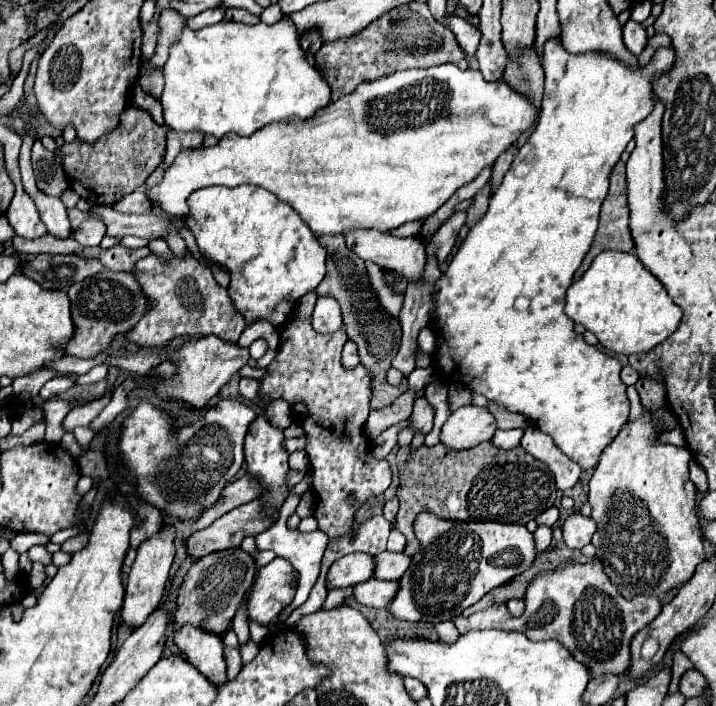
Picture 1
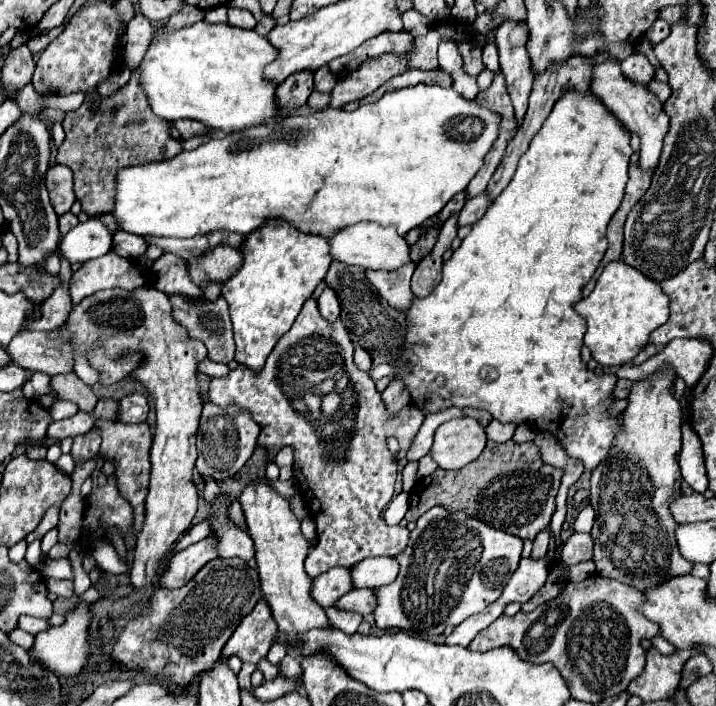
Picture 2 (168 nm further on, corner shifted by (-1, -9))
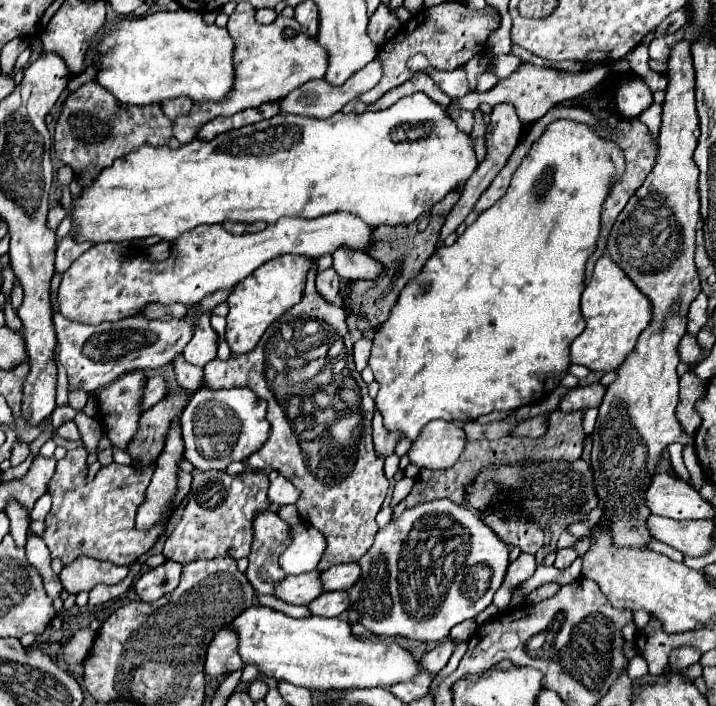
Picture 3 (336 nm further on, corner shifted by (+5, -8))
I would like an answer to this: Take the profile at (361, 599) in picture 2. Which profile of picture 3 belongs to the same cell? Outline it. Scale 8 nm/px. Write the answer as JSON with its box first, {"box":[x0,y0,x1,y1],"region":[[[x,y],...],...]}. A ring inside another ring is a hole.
{"box":[307,591,349,617],"region":[[[347,591],[321,593],[307,607],[309,607],[311,615],[319,615],[319,617],[341,617],[347,611],[347,607],[349,607],[349,595],[347,595]]]}

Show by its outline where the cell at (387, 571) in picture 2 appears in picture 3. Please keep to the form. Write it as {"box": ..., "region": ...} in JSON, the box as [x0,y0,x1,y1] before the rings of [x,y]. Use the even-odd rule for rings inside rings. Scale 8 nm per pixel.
{"box":[321,563,361,591],"region":[[[345,563],[345,565],[333,565],[327,571],[321,571],[321,583],[323,591],[341,591],[337,587],[353,587],[353,583],[359,579],[361,569],[357,563]]]}

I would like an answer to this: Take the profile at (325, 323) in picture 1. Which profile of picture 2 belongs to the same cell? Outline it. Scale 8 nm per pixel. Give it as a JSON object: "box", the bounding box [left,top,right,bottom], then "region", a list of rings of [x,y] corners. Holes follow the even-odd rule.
{"box":[317,288,339,322],"region":[[[325,288],[323,290],[323,294],[319,296],[317,304],[319,304],[321,316],[327,322],[335,322],[339,318],[339,302],[337,302],[337,296],[335,296],[335,292],[331,288]]]}

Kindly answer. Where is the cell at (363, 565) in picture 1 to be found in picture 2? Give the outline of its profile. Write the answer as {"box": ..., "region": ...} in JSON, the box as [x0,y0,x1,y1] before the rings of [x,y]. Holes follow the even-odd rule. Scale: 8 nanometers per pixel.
{"box":[311,566,353,608],"region":[[[337,566],[337,568],[331,568],[329,572],[323,572],[321,576],[313,580],[311,596],[317,604],[327,608],[327,606],[333,606],[349,590],[353,590],[351,570]]]}

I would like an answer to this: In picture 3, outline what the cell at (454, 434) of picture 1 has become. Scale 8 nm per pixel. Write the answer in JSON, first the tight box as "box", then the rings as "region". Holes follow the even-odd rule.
{"box":[407,419,465,469],"region":[[[437,419],[423,427],[421,437],[411,443],[407,457],[419,469],[447,469],[457,463],[465,443],[465,433],[457,423]]]}

